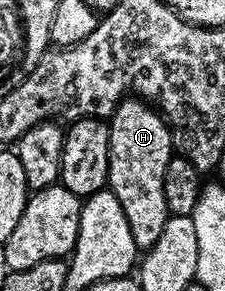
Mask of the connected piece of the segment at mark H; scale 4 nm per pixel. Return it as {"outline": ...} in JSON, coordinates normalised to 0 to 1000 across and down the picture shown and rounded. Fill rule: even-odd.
{"outline":[[[560,330],[480,409],[489,436],[489,550],[471,622],[480,649],[547,704],[618,863],[644,866],[729,797],[729,770],[760,749],[729,674],[729,598],[756,546],[778,540],[773,467],[756,426],[662,347]]]}

